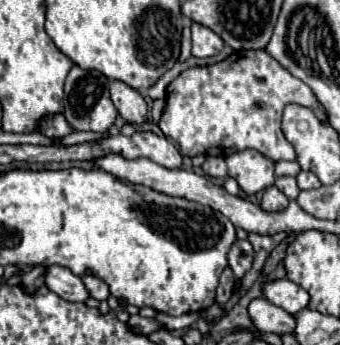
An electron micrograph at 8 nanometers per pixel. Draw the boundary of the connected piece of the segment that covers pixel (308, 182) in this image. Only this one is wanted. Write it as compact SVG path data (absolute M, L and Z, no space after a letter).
M300 172L296 180L298 180L300 190L308 190L308 188L320 188L320 186L322 186L322 184L320 184L320 180L316 178L316 174L312 174L312 172Z

